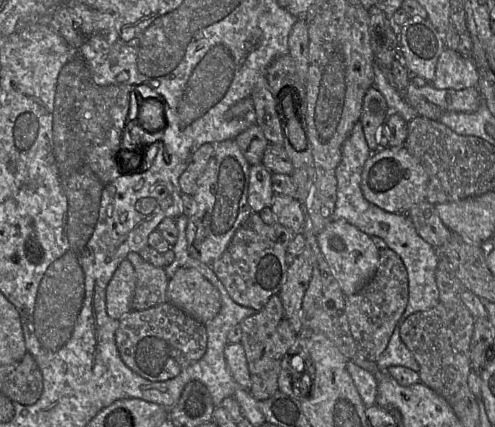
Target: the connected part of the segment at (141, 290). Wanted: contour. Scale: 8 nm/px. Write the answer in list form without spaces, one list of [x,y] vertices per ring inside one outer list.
[[[131,252],[126,258],[136,273],[132,310],[146,310],[167,302],[169,279],[165,269],[148,263],[138,252]]]

